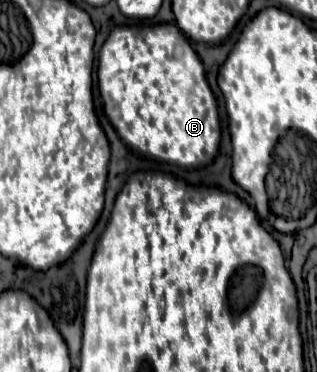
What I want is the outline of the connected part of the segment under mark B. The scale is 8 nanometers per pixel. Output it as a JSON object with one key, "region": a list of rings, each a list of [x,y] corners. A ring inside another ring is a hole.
{"region":[[[174,23],[116,27],[100,51],[98,85],[104,111],[126,147],[186,171],[216,159],[220,147],[216,99],[198,55]]]}

